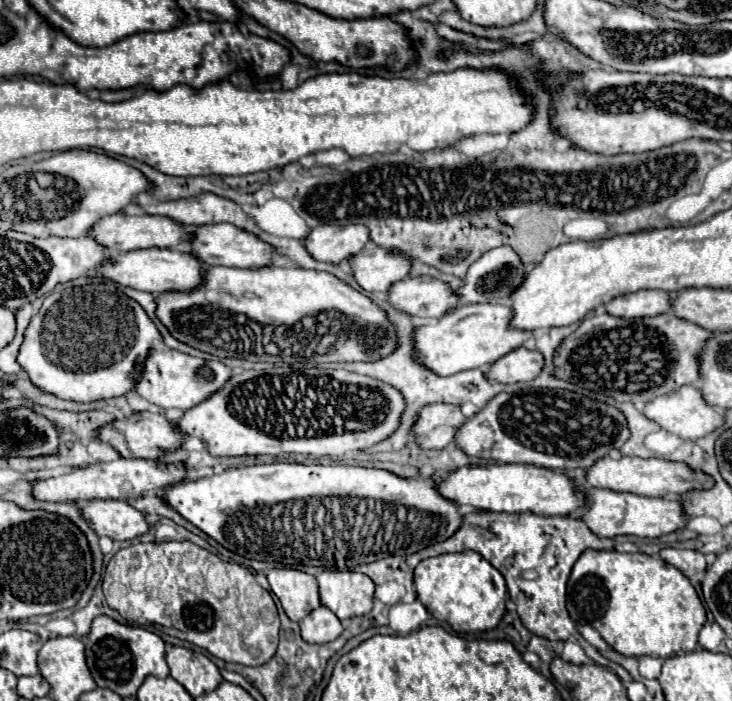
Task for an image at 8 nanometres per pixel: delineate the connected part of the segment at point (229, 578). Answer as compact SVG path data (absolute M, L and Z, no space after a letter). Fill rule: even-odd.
M190 541L136 542L120 549L108 563L104 575L104 597L112 609L116 609L130 623L156 623L174 627L188 635L188 641L206 649L214 657L258 667L268 663L278 647L280 619L272 595L260 587L256 577L238 563L222 561L218 555L190 543Z

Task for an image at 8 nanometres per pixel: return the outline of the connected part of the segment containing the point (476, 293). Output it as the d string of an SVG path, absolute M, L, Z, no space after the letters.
M496 247L486 251L478 261L474 261L466 273L464 285L458 289L460 301L470 301L470 303L500 303L508 305L508 299L512 297L512 291L524 283L526 267L520 261L520 257L512 251L512 247Z

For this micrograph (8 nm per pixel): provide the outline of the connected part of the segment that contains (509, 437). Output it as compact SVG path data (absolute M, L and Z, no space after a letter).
M526 389L518 393L500 393L496 395L480 413L470 417L462 429L456 435L456 445L480 459L490 459L498 463L530 463L538 467L558 469L558 471L570 471L584 467L588 469L596 459L606 457L612 451L618 451L626 441L630 439L628 421L624 419L624 413L616 407L588 399L580 393L566 391L566 389Z

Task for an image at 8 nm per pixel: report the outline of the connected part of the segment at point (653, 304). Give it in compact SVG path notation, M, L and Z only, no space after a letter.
M636 291L626 293L612 299L606 305L606 311L616 317L636 319L636 317L652 317L672 309L672 297L668 291Z

